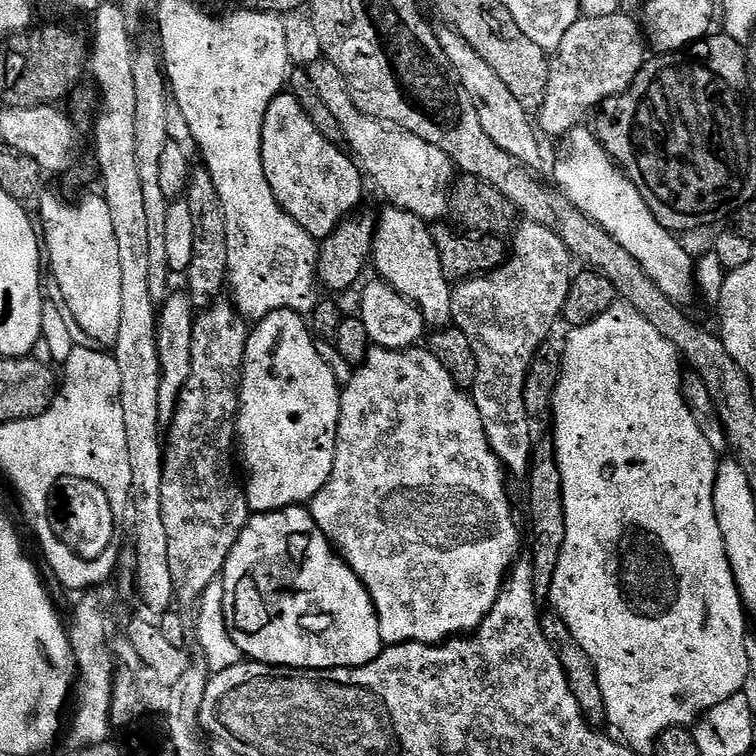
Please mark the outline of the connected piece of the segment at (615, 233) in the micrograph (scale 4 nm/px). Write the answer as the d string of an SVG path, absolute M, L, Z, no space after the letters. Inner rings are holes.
M579 125L566 136L566 146L554 166L555 187L574 207L599 225L618 246L637 260L668 299L679 306L687 306L692 295L697 295L698 285L694 273L694 256L679 244L677 237L663 228L654 218L648 204L638 190L596 140L587 125Z

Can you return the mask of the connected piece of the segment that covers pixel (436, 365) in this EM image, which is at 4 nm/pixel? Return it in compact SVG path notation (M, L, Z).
M372 346L368 350L368 356L363 364L355 369L353 376L348 384L343 385L340 393L340 417L338 418L338 434L336 435L336 453L334 454L334 470L330 474L330 478L326 482L326 486L322 486L322 490L318 490L318 494L310 501L310 511L314 522L318 526L318 530L322 530L322 534L332 541L338 555L349 564L354 570L354 574L358 574L360 581L366 586L366 590L370 594L370 598L376 607L378 614L378 630L382 634L385 645L393 644L443 644L444 641L459 637L461 634L471 634L480 627L480 623L486 618L486 614L490 612L494 606L494 602L498 598L500 589L504 586L504 581L513 567L514 561L517 559L516 551L520 548L520 532L522 536L522 528L516 525L516 520L512 517L512 500L508 497L508 488L504 485L504 476L506 477L506 469L501 464L500 459L490 450L490 442L486 438L486 432L482 426L482 418L478 414L478 406L472 401L471 395L465 389L457 386L454 378L450 378L450 374L446 370L446 366L442 366L442 362L438 362L438 358L434 358L434 354L428 351L424 346L413 346L411 348L403 348L403 350L390 350L389 348L377 348Z

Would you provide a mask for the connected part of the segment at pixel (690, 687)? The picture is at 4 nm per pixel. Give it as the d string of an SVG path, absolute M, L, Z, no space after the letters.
M625 302L613 304L606 314L594 318L586 326L578 326L567 333L562 347L560 381L552 395L550 416L556 419L556 465L562 474L562 498L566 514L566 542L558 558L558 570L554 570L550 601L555 615L561 616L570 626L570 634L590 654L590 662L596 667L596 681L602 690L604 714L607 723L621 732L623 743L633 753L640 754L653 747L657 738L667 728L683 728L699 721L703 713L709 712L718 702L726 702L735 692L741 691L746 682L747 656L744 615L746 609L740 600L740 591L734 582L730 562L726 558L726 546L722 530L718 530L718 518L714 510L714 486L718 453L710 450L694 414L680 393L682 364L674 345L667 341L643 317L638 310Z

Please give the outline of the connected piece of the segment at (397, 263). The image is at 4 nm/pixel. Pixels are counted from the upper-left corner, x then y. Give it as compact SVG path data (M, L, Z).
M385 207L385 212L379 214L376 229L373 234L371 263L376 263L375 275L403 296L409 304L420 313L420 319L429 329L447 328L452 324L452 290L453 285L448 275L442 270L442 262L438 258L438 250L434 246L431 227L422 218L410 214L410 210Z

